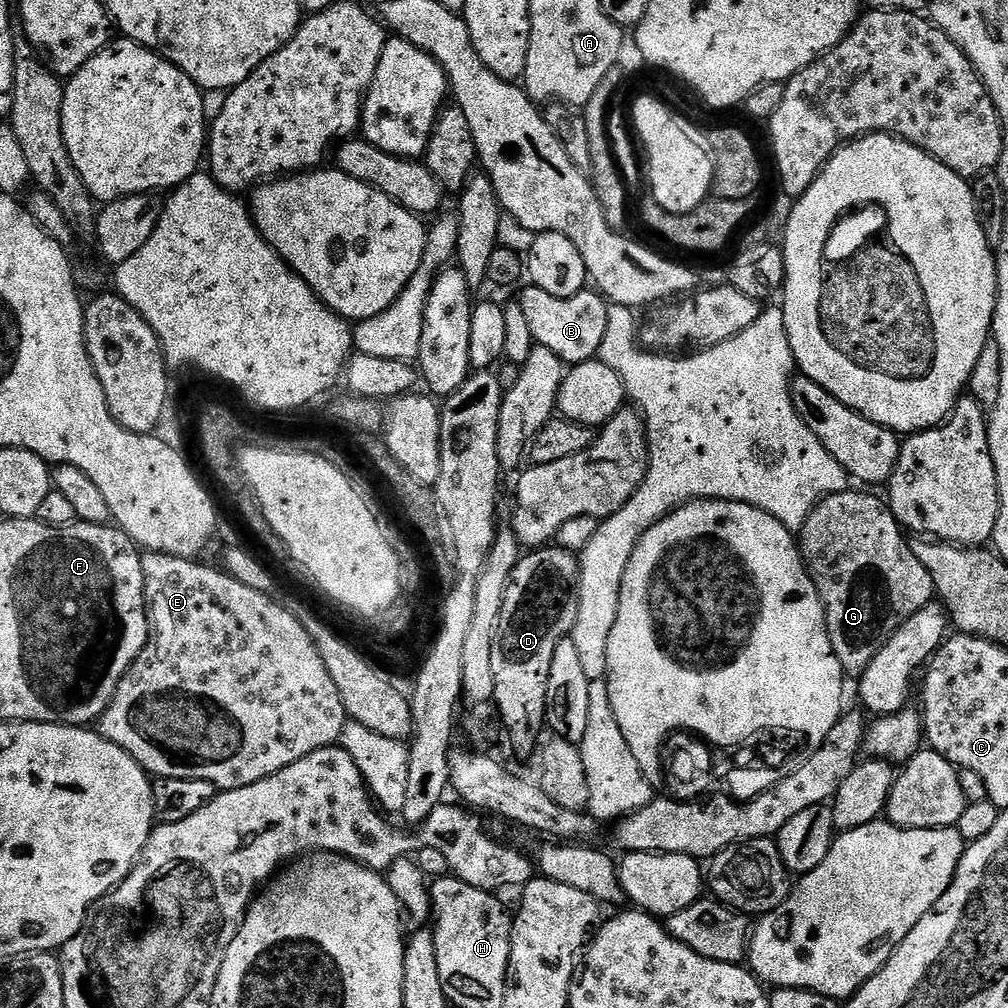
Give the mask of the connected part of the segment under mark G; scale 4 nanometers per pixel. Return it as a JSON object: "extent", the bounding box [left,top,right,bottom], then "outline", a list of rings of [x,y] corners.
{"extent":[798,491,936,674],"outline":[[[860,491],[864,492],[839,492],[820,501],[798,530],[800,556],[820,595],[824,624],[828,628],[832,649],[848,674],[864,672],[868,663],[878,654],[886,633],[893,627],[892,619],[895,616],[897,625],[905,624],[914,613],[922,610],[922,606],[933,603],[936,591],[926,566],[918,562],[913,545],[908,545],[909,537],[896,521],[891,508],[881,497],[879,500],[871,496],[868,493],[871,491]]]}

